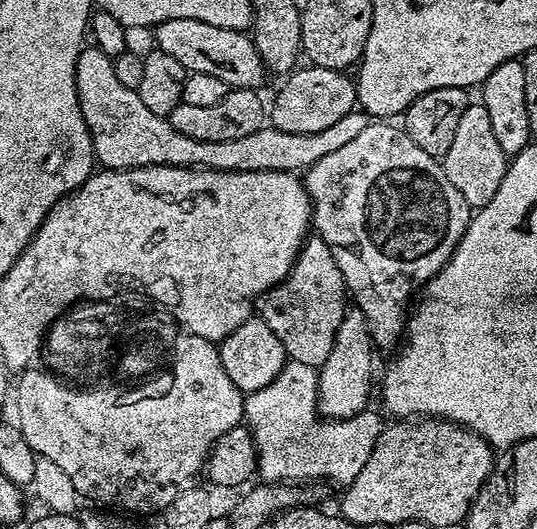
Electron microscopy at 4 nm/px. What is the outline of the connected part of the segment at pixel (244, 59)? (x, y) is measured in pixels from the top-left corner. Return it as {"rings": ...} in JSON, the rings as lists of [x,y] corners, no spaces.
{"rings":[[[165,19],[153,30],[155,48],[177,59],[188,73],[214,75],[231,89],[260,88],[265,76],[264,64],[252,38],[244,30],[213,27],[213,23],[201,23],[201,19]]]}

